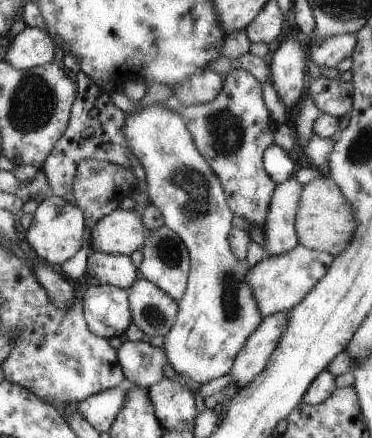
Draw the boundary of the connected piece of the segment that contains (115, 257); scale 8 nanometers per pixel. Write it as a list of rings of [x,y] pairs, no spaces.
[[[92,251],[83,275],[84,283],[89,287],[110,285],[129,289],[138,279],[138,270],[128,255]]]

